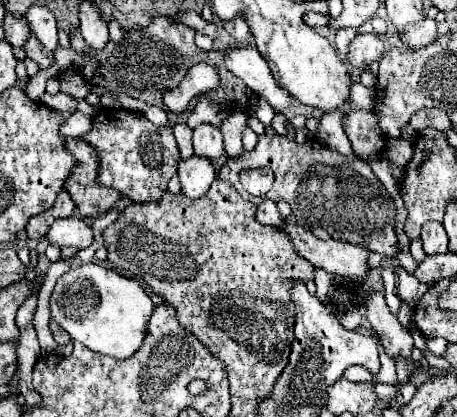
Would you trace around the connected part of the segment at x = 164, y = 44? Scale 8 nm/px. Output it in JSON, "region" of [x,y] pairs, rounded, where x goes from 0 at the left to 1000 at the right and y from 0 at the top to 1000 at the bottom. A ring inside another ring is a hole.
{"region":[[[337,43],[333,58],[315,72],[276,77],[267,106],[236,101],[236,110],[228,120],[201,120],[197,115],[193,134],[166,129],[158,115],[127,110],[127,120],[118,120],[123,158],[114,158],[105,168],[88,168],[74,187],[66,187],[61,206],[57,206],[57,230],[70,235],[74,245],[83,245],[96,211],[101,211],[101,192],[127,182],[149,158],[158,158],[175,177],[184,177],[184,187],[201,206],[228,206],[245,221],[280,225],[280,230],[302,235],[319,249],[359,259],[359,249],[350,249],[350,230],[376,211],[381,187],[389,187],[385,173],[407,173],[420,153],[433,153],[433,149],[451,149],[451,153],[464,153],[468,163],[481,163],[481,149],[499,129],[495,120],[464,120],[464,125],[438,120],[425,106],[425,86],[429,86],[429,72],[398,58],[398,53],[376,53],[363,43]],[[254,163],[258,163],[258,182],[254,182]]]}

